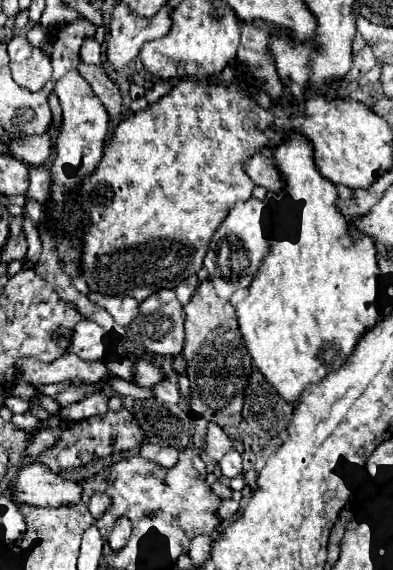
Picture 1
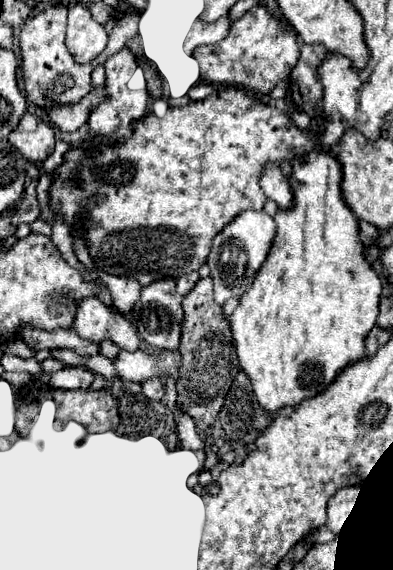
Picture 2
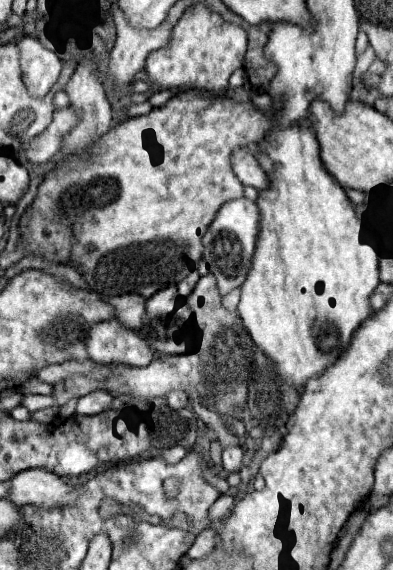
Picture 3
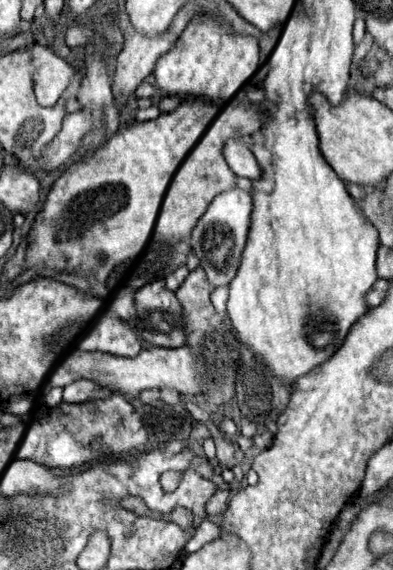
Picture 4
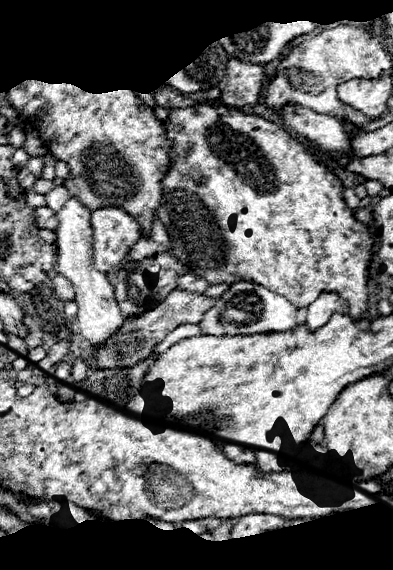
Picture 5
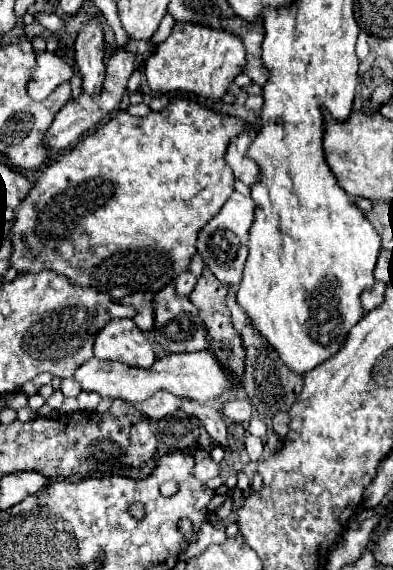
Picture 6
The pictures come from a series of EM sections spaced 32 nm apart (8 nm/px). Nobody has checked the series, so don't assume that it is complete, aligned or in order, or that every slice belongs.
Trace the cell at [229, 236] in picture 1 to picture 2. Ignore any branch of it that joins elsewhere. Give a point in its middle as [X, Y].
[236, 256]

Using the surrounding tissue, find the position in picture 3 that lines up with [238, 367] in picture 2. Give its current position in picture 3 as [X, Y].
[257, 354]

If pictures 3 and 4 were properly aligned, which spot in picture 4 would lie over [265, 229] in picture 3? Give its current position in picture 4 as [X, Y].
[260, 221]

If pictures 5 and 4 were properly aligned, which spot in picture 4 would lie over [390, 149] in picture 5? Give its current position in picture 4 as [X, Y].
[110, 66]

